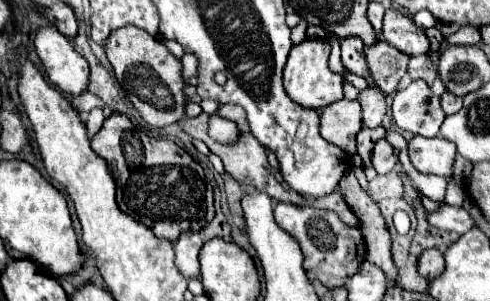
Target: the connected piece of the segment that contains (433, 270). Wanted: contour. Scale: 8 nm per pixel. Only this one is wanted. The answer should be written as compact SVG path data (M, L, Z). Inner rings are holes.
M425 249L421 255L419 255L419 261L417 261L417 269L419 269L419 275L425 277L427 281L433 281L439 273L443 273L445 269L445 259L443 259L443 253L439 249Z

